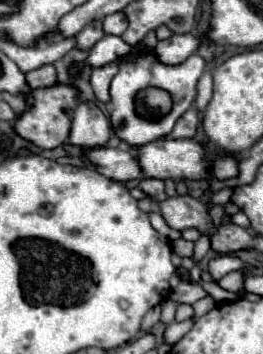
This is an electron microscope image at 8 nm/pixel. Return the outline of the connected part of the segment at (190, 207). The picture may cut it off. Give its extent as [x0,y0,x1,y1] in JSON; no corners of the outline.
[160,196,214,234]

